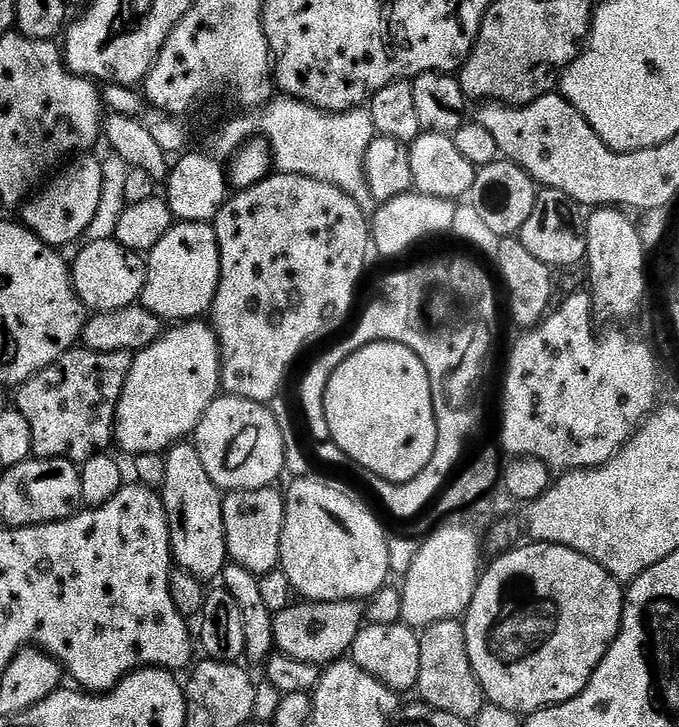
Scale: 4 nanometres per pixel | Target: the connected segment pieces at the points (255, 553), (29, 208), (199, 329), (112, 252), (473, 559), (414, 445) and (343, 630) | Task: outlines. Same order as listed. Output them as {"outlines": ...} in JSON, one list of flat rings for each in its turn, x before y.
{"outlines":[[[279,487,230,492,224,496,224,529,231,563,240,564,255,576,277,571,284,529,284,492]],[[84,154,73,159,44,193,41,191,23,205,23,226,43,244,76,244,79,236,81,239,87,233,90,222,94,222,94,214,98,214,98,202,102,202,102,163,94,157,92,154]],[[184,322,179,326,172,326,172,328,163,333,160,339,155,340,149,348,143,348,141,352,135,353,132,369,126,378,126,386,122,386,122,398,118,402,118,410,116,411,116,431,114,433,114,444,118,449,121,448,124,452,129,452,132,458,138,456,145,456,146,454,164,454,174,444,179,444,185,438,191,437,195,433,196,428,200,424,200,420,206,414,208,407,217,400,221,395,222,385,220,383,220,343,216,340,216,334,211,327,204,322]],[[115,239,85,243,83,247,70,264,72,285,80,303,92,314,133,307,143,297,144,284,148,281,145,257,126,250]],[[444,524,419,545,418,552,409,570,404,574,407,580,401,587,401,621,409,628,423,630,440,621,463,617,473,600,474,590,482,571,482,542,480,538,464,526]],[[378,341,359,348,342,366,334,370,325,392,326,422,329,424,331,443,336,443,341,453,353,465,365,468,365,473,381,476,390,484,405,484,414,479,426,462,434,458,438,442,438,426,434,418,434,398,426,366,413,348,393,341]],[[293,602,286,610,275,613,272,625,276,648,298,662,331,666,352,651,358,631,356,612,348,602]]]}

